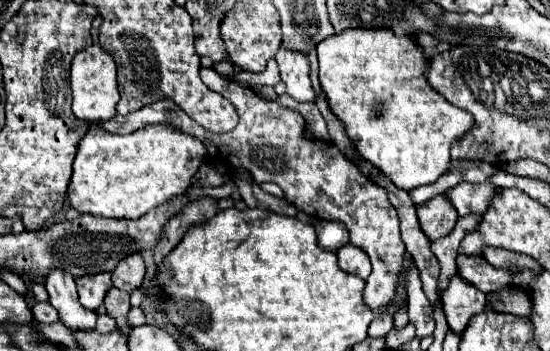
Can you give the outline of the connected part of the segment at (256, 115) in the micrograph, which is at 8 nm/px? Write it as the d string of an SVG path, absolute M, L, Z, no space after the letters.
M201 68L201 80L213 88L213 92L229 98L229 102L235 106L239 114L239 124L235 130L225 134L209 134L171 100L153 102L127 116L117 114L111 118L111 122L103 122L101 128L113 134L131 134L151 124L173 126L183 134L199 138L207 148L207 158L209 154L225 156L233 170L245 168L255 184L275 182L281 186L287 202L291 202L297 210L319 220L343 222L351 234L351 244L363 248L373 264L373 272L369 274L365 286L365 302L371 310L383 310L387 304L391 304L399 270L403 270L405 246L399 234L399 216L387 198L387 190L367 178L359 166L349 160L333 142L305 140L305 120L297 110L265 100L255 94L255 90L243 88L235 80L219 76L213 68Z

